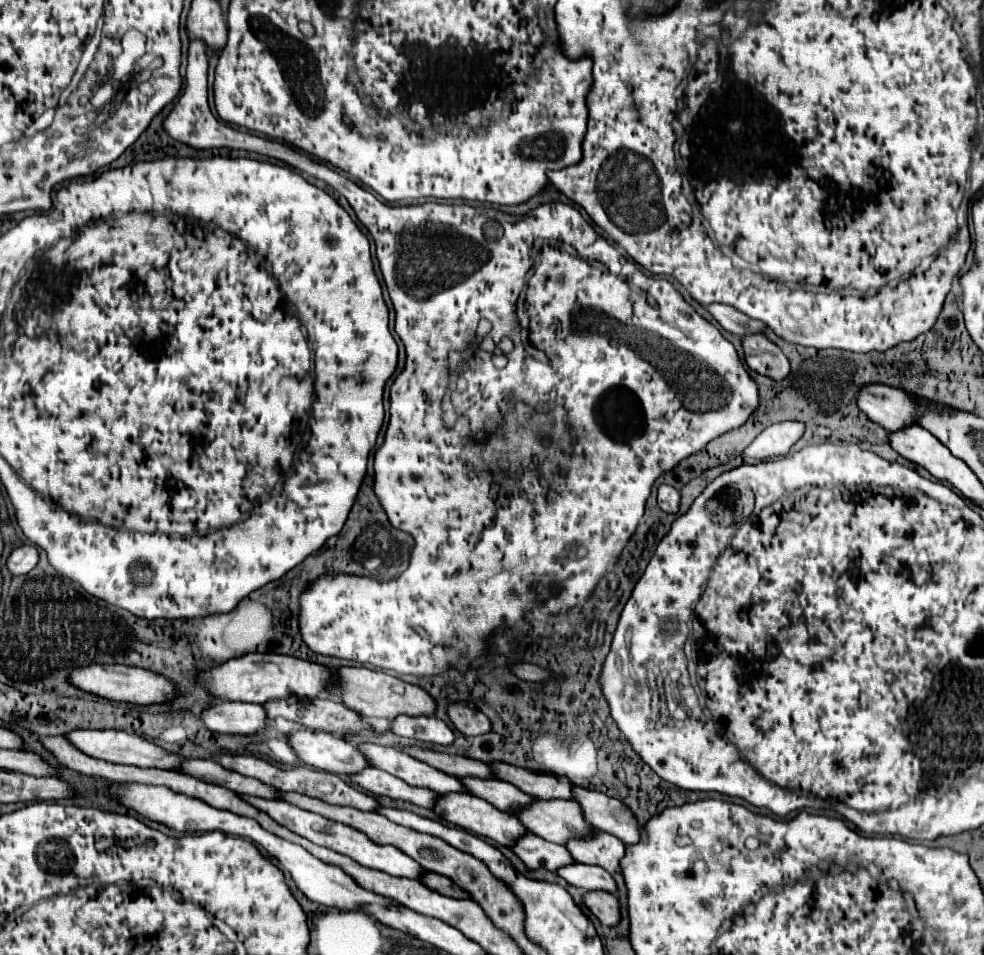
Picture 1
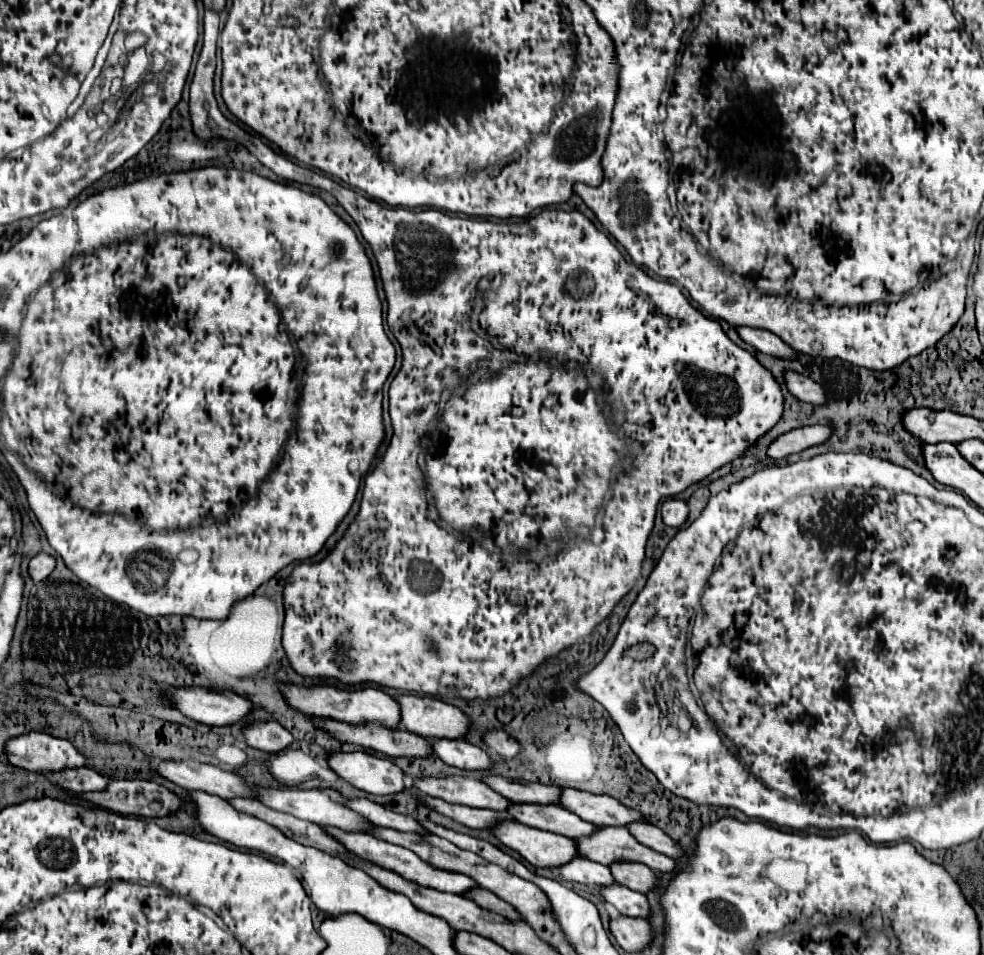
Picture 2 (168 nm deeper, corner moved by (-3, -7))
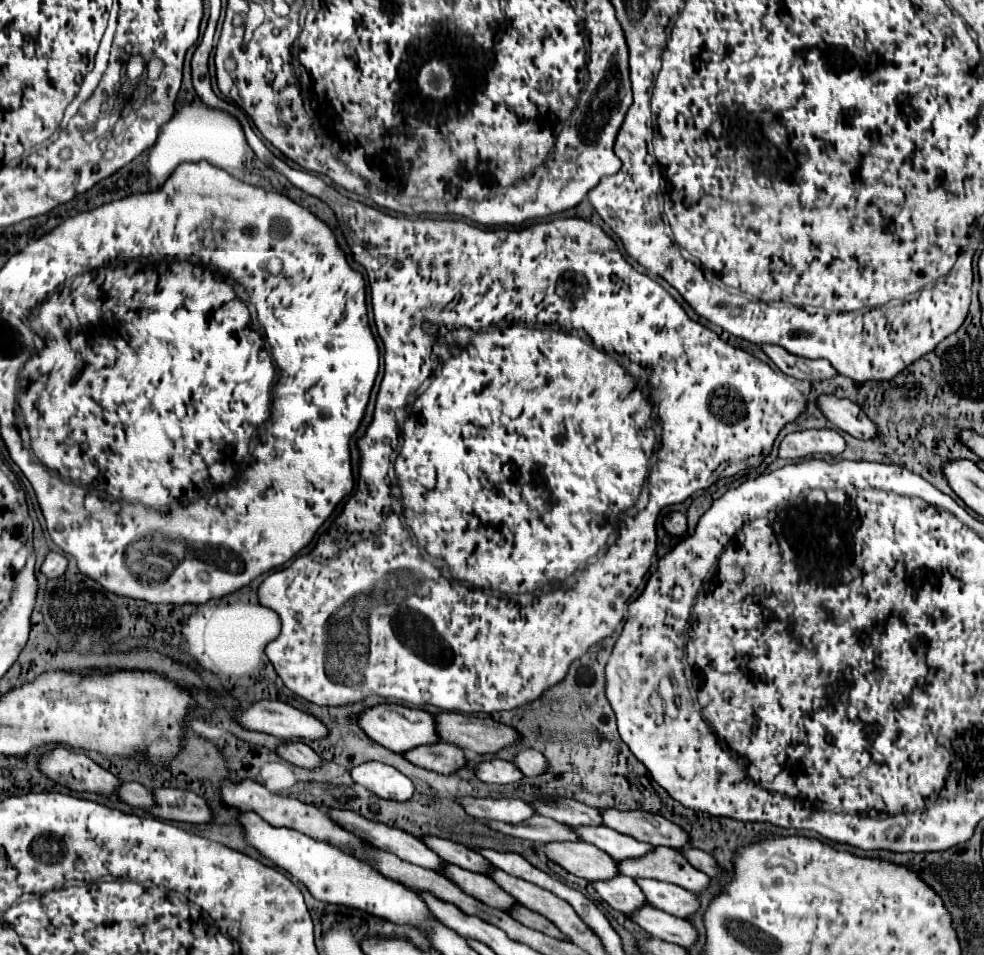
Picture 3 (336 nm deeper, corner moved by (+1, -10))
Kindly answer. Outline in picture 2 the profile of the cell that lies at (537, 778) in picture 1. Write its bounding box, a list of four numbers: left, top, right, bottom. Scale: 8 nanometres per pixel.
[564,789,646,827]

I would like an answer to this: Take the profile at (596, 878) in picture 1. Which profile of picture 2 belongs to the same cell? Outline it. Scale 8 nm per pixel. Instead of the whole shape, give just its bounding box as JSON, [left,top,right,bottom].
[600,885,650,919]

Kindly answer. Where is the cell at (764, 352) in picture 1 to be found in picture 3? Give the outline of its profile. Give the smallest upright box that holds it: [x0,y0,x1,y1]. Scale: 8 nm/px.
[816,394,876,438]

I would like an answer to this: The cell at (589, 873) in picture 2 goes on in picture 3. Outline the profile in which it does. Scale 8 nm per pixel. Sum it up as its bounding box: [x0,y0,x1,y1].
[592,874,646,914]

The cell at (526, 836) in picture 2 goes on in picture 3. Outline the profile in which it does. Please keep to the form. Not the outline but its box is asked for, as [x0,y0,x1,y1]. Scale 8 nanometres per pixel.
[534,842,618,882]

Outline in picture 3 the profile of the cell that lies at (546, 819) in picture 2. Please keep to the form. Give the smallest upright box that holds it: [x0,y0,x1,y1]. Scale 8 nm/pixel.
[572,826,652,860]

